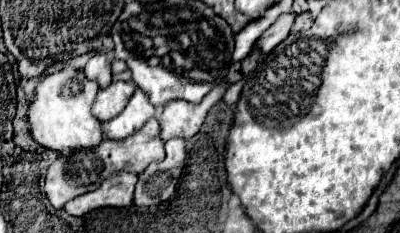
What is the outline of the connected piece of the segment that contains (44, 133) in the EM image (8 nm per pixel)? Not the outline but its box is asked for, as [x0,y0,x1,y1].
[28,66,104,152]

